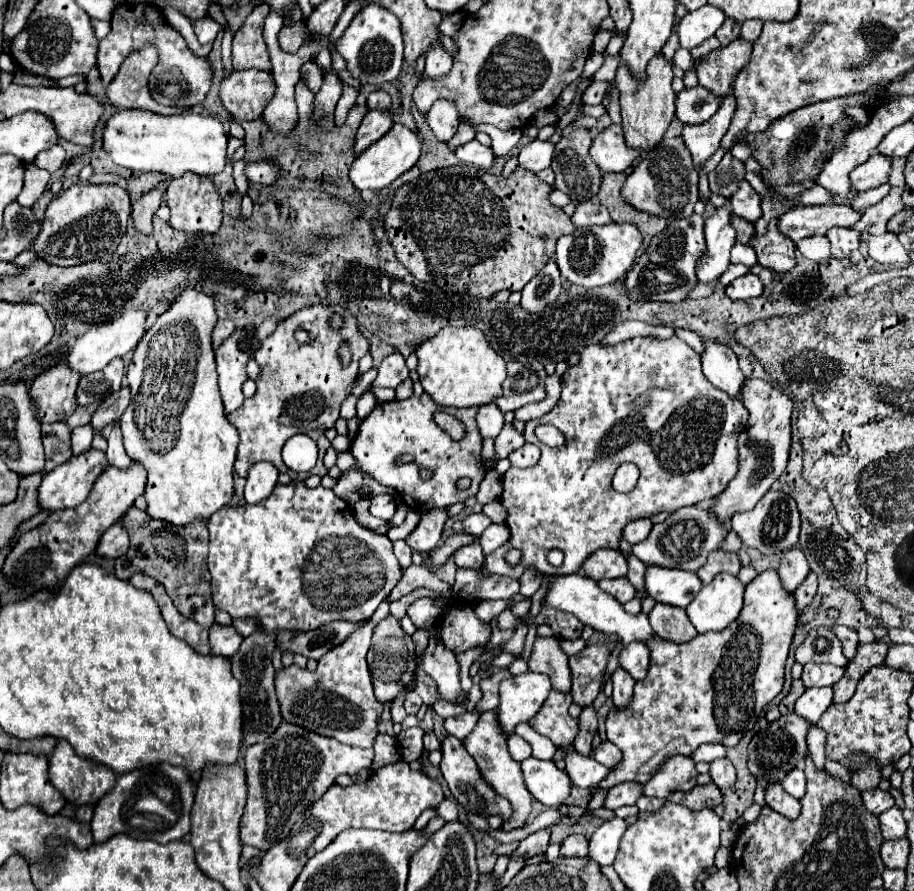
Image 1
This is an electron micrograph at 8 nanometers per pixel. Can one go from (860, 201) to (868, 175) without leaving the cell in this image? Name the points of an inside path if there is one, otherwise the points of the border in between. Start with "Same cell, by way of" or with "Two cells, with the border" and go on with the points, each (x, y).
Two cells, with the border (852, 192), (868, 191), (888, 183)

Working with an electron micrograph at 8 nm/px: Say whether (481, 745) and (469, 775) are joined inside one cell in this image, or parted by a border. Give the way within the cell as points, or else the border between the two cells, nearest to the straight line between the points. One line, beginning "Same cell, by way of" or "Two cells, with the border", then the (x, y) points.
Two cells, with the border (462, 741), (468, 754), (471, 754), (472, 758), (476, 761), (484, 780), (500, 796), (508, 799), (512, 805), (512, 819), (504, 823)

